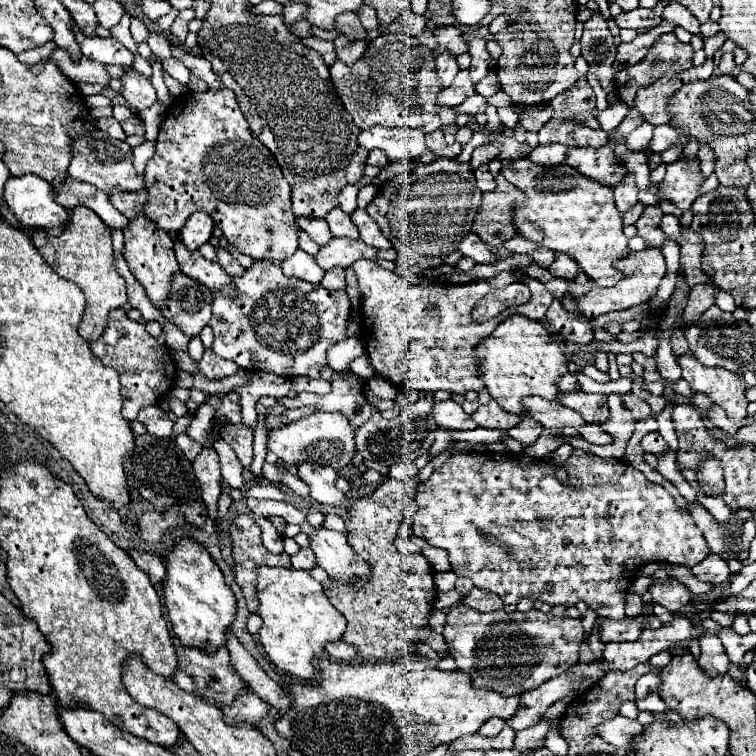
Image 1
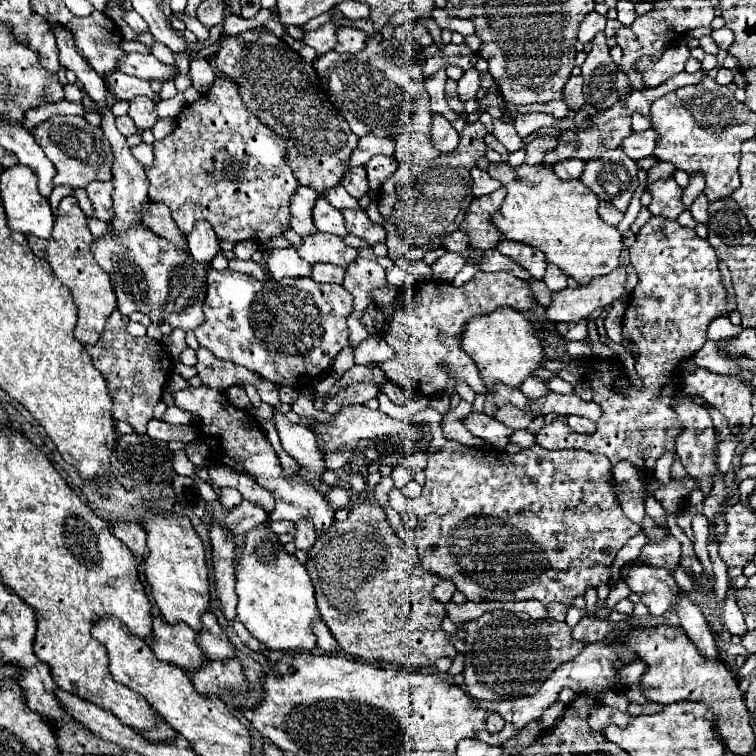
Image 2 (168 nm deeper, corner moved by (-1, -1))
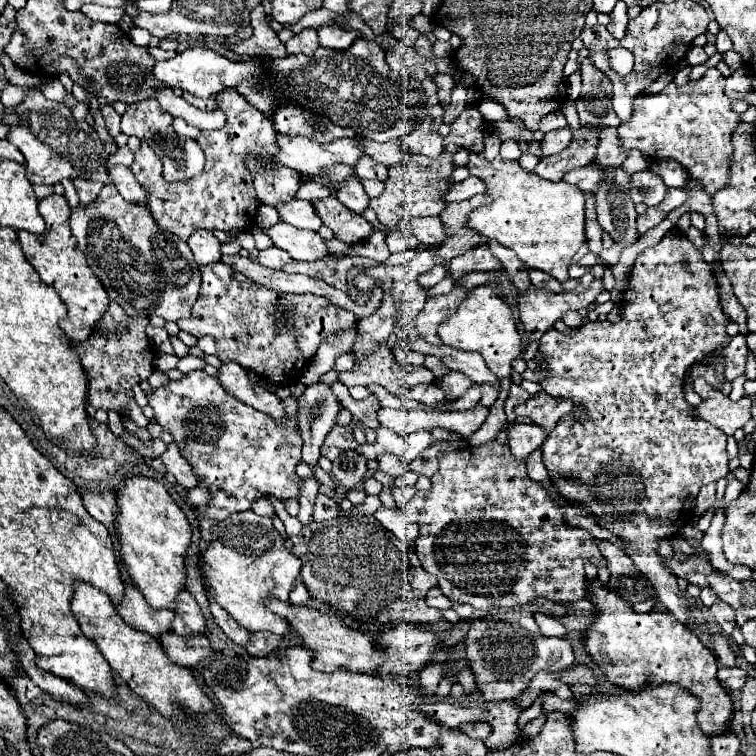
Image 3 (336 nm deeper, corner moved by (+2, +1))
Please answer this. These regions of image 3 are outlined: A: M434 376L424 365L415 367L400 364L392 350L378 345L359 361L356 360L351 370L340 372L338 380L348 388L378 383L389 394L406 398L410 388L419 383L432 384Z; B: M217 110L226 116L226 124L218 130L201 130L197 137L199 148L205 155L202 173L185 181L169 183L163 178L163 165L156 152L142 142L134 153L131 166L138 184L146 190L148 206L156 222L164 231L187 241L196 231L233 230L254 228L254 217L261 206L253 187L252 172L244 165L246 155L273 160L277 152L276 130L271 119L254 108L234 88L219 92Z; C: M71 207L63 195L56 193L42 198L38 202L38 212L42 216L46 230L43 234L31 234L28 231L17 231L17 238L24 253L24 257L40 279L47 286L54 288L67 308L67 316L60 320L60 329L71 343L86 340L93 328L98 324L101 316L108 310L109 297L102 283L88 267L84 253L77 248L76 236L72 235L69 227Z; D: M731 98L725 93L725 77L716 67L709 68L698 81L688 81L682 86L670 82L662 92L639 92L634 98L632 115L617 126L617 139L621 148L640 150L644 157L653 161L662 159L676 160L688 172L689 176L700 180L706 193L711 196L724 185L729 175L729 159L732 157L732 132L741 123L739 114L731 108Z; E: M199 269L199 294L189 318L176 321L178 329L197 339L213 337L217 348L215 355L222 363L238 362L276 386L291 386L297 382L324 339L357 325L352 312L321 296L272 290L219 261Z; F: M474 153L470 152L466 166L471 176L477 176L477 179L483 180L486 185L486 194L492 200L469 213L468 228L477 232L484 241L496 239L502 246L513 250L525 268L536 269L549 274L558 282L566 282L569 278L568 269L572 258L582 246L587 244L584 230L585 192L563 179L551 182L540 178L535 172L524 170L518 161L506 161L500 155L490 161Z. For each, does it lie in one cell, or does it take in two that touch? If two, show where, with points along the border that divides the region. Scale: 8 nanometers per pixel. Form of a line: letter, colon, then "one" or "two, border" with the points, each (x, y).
A: one
B: one
C: one
D: one
E: one
F: one

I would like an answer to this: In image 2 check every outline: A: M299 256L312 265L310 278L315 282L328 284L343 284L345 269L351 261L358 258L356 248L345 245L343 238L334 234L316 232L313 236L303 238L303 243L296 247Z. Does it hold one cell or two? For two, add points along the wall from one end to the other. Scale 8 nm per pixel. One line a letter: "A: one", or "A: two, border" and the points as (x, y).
A: two, border (311, 264), (328, 262), (340, 265), (343, 268)

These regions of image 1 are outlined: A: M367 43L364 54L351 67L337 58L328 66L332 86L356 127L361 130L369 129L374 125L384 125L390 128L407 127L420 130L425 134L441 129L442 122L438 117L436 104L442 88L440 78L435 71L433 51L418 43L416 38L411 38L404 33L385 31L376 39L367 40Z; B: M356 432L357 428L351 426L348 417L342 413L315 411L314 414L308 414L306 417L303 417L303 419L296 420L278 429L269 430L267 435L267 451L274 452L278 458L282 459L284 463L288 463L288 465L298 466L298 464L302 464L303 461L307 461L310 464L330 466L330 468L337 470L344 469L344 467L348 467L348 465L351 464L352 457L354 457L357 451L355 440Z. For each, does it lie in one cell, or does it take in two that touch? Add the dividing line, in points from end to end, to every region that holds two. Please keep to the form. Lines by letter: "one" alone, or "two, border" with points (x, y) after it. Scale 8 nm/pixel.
A: one
B: one

